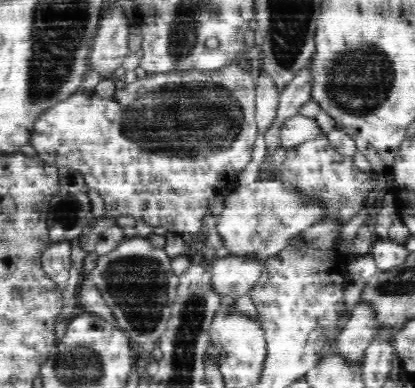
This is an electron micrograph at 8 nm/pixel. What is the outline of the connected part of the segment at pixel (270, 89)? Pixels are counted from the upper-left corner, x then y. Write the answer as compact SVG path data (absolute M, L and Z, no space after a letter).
M260 69L256 84L255 118L258 131L265 135L265 131L275 122L280 92L277 91L276 84Z

